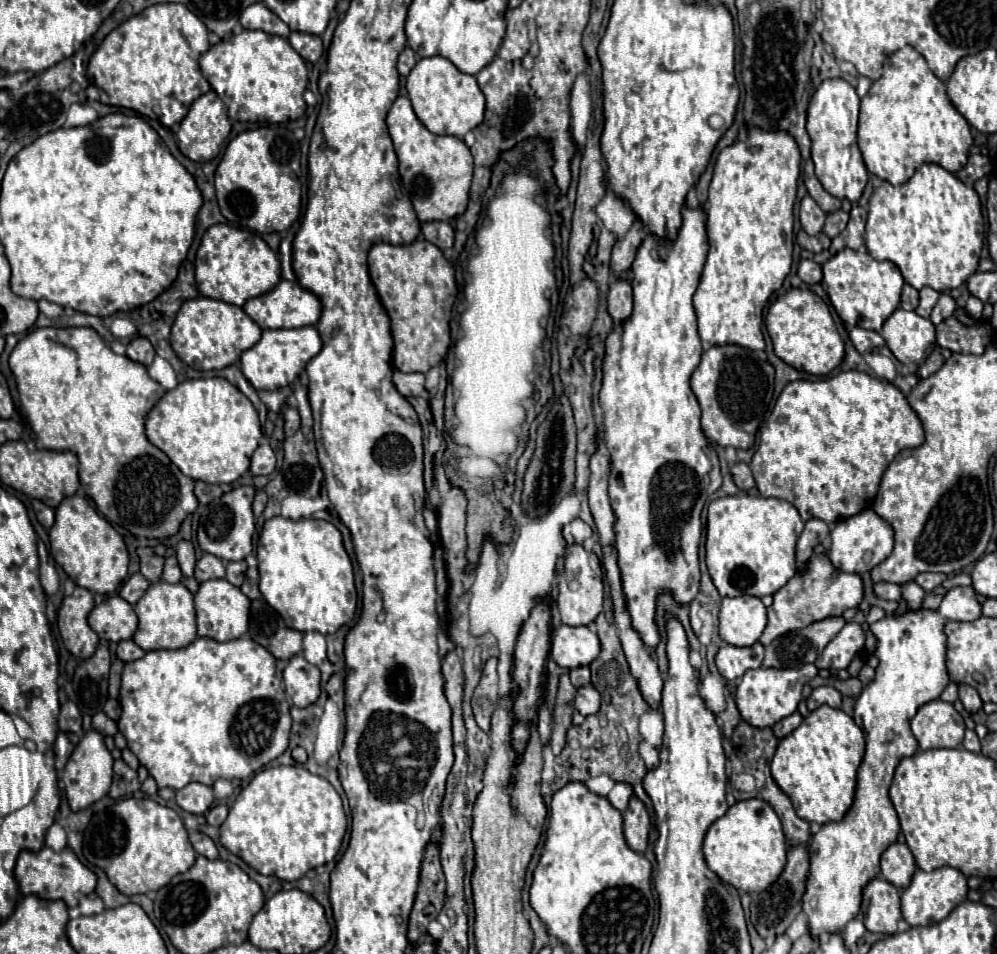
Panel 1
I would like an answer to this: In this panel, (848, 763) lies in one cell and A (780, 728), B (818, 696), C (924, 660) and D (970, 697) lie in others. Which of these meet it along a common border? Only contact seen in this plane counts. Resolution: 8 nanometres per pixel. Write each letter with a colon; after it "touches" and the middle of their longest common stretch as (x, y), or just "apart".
A: touches (792, 730)
B: touches (822, 705)
C: touches (856, 772)
D: apart

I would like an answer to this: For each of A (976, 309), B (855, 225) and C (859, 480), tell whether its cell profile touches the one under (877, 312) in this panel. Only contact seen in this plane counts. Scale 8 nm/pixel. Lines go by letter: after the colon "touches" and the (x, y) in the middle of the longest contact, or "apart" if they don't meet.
A: apart
B: touches (849, 247)
C: apart

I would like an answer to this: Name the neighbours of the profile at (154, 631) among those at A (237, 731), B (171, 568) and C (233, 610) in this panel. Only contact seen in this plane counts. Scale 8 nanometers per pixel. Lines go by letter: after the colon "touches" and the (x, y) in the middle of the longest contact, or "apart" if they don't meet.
A: touches (174, 648)
B: touches (170, 582)
C: touches (195, 615)

